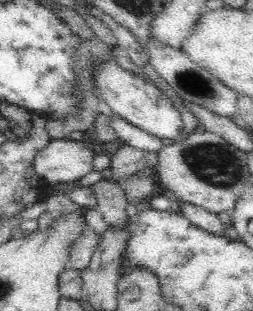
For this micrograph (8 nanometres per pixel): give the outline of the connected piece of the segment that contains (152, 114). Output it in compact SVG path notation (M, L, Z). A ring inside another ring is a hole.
M113 58L109 62L99 62L99 66L93 70L93 79L97 83L97 93L102 103L115 115L160 139L175 141L184 137L183 120L179 112L173 106L171 98L154 83L123 70Z

